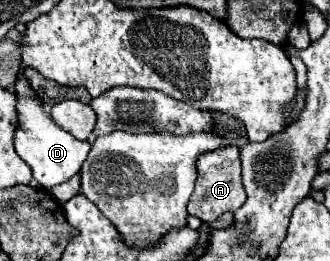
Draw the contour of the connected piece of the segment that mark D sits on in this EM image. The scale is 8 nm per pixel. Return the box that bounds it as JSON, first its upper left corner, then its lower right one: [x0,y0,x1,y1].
[16,81,90,189]

